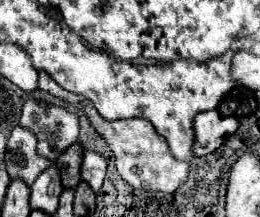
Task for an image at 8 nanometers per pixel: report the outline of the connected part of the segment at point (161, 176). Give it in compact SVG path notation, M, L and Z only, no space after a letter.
M39 72L39 88L55 98L61 98L69 104L75 104L79 106L91 126L97 130L97 134L107 142L107 146L113 150L113 156L115 156L115 168L117 172L121 174L121 178L133 186L133 188L139 188L139 190L145 190L145 192L165 192L165 194L171 194L175 192L185 180L187 180L187 174L189 174L189 164L187 162L179 162L171 152L169 152L169 146L165 142L165 138L161 138L153 124L149 120L143 120L143 118L131 118L131 120L113 120L113 122L107 122L103 120L97 112L95 112L95 106L91 104L91 100L83 98L83 96L75 96L75 94L69 94L67 90L59 88L55 84L55 80L51 80L51 76L47 76L45 72Z

